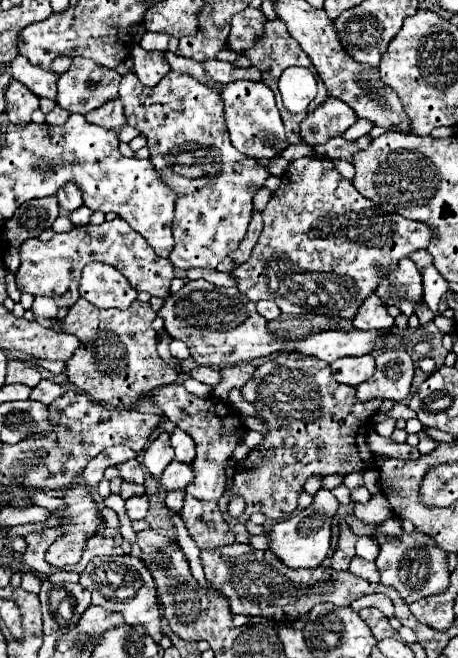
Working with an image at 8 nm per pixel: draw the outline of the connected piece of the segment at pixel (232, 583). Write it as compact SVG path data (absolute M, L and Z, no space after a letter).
M228 544L214 550L200 552L200 560L204 566L204 576L218 594L228 600L232 614L244 616L262 616L268 620L290 622L302 614L308 614L320 602L332 602L336 606L350 606L354 600L372 594L384 592L394 602L394 616L400 618L402 624L410 626L410 620L416 620L406 602L392 586L372 584L364 578L354 576L352 572L338 572L334 568L316 566L312 570L292 570L284 566L270 550L254 550L250 544Z

